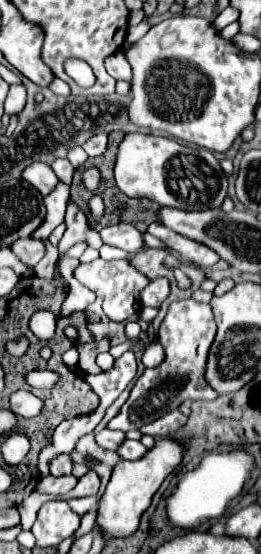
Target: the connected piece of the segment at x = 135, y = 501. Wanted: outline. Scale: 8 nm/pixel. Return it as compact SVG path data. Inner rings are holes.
M162 438L146 452L146 456L142 456L134 462L132 460L130 462L120 460L114 466L112 478L106 486L106 492L100 498L98 520L96 520L96 524L102 526L102 530L106 532L106 538L110 538L110 536L112 538L124 538L124 536L130 536L136 532L142 512L150 506L152 496L156 494L156 490L160 488L164 478L178 468L178 464L184 458L184 452L186 452L186 446L182 446L180 442Z

